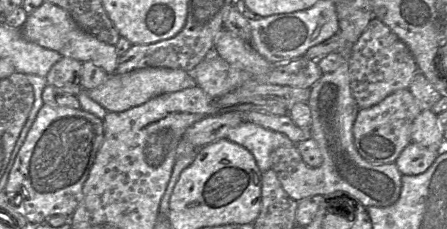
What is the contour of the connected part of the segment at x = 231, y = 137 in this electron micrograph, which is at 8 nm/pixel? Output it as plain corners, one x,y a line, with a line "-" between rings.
243,122
229,130
226,139
246,148
253,155
261,174
271,168
272,153
277,148
296,145
284,134
251,122

